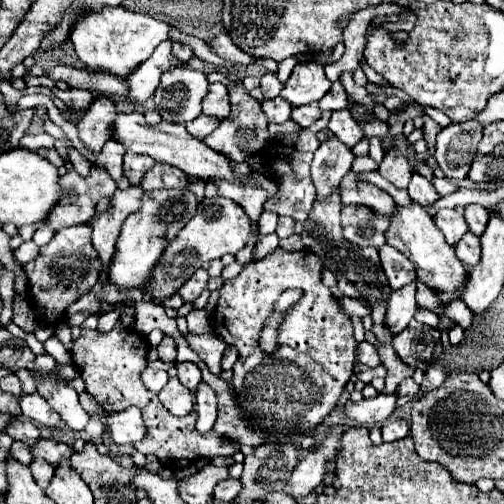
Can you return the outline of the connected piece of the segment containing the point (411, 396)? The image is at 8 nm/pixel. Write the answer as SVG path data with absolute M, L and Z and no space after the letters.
M405 378L405 380L399 384L399 388L397 388L397 394L399 394L397 408L401 408L401 406L413 402L413 400L417 398L419 390L421 390L421 386L419 386L417 382L413 382L413 378Z

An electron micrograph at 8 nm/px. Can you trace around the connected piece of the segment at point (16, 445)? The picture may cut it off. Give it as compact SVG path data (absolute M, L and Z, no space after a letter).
M13 442L11 446L11 454L15 454L15 458L23 464L29 464L33 460L33 454L31 454L31 446L25 444L25 442Z

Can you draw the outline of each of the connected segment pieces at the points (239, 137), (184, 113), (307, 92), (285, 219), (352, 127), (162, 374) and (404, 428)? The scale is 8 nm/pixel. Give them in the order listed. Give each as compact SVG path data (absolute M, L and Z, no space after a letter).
M236 80L233 88L228 88L231 114L225 118L213 134L205 138L205 142L215 148L219 154L231 158L233 162L245 162L249 156L257 154L259 150L267 148L267 142L273 142L273 136L267 130L267 118L263 118L261 104L249 96L249 92L243 88L242 81Z
M171 68L163 74L153 96L155 110L163 120L185 124L201 114L201 100L209 90L207 76L199 70Z
M299 62L293 68L293 74L285 88L281 90L281 96L291 106L303 106L321 100L331 88L331 82L325 76L325 68L319 62Z
M281 216L277 224L277 236L279 238L289 238L295 232L295 220L289 216Z
M347 108L345 110L335 110L331 114L329 130L349 148L353 148L363 138L363 132L359 130L357 122L353 120L353 116L351 116L351 112Z
M145 368L143 374L141 374L141 380L145 384L147 390L159 394L161 388L167 384L167 372L165 370L151 370L151 368Z
M391 420L391 422L385 422L381 426L381 432L383 432L383 440L385 442L395 442L395 440L401 440L405 436L409 436L409 422L405 420Z

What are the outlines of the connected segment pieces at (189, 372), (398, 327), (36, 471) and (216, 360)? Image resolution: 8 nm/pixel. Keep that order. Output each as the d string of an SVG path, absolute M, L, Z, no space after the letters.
M177 362L175 366L179 370L177 378L183 382L183 386L187 386L191 392L195 392L197 386L199 386L199 382L203 380L199 366L195 362Z
M415 282L395 290L389 300L387 300L387 316L385 316L385 322L387 326L391 328L393 334L399 334L401 330L405 330L417 310L417 304L415 304L415 292L417 292L417 286Z
M35 458L31 464L31 472L33 472L33 478L37 482L39 488L47 488L51 478L53 478L53 472L55 472L55 466L51 466L49 462L41 460L41 458Z
M207 332L207 334L187 334L187 344L205 360L207 368L213 374L221 372L221 358L227 348L223 338L219 338L217 332Z

